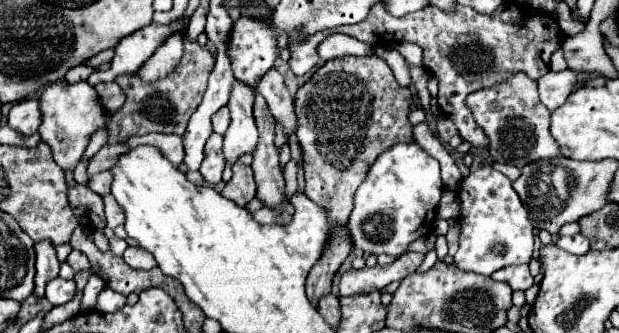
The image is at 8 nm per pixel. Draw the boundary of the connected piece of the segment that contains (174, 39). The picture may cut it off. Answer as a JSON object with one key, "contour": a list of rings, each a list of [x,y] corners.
{"contour":[[[170,35],[156,51],[154,55],[136,71],[144,81],[158,81],[178,65],[178,59],[182,57],[182,37],[180,35]]]}

